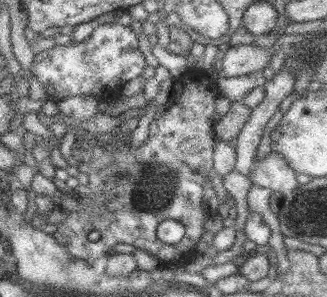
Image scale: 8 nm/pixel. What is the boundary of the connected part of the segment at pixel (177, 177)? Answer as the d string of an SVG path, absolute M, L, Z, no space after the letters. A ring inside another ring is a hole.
M196 67L188 68L185 73L178 78L174 78L172 89L173 97L165 105L165 111L160 117L154 118L150 123L150 132L141 146L131 148L127 146L128 138L123 141L115 140L115 131L119 131L119 126L105 135L92 134L95 141L89 144L89 140L77 138L73 144L71 156L79 159L81 163L89 163L93 157L101 154L111 155L113 162L101 170L91 171L88 174L89 182L87 188L90 193L86 195L84 201L80 201L81 210L67 211L67 216L59 224L53 236L59 241L65 249L68 249L69 255L73 259L91 262L104 254L112 254L113 245L125 243L139 247L151 255L155 255L159 261L163 261L171 266L189 263L190 259L195 257L197 242L205 233L203 224L211 217L206 205L203 205L203 184L213 171L213 152L216 135L214 134L215 99L221 95L218 90L218 84L203 70ZM96 196L104 198L104 203L98 203ZM166 219L176 219L185 226L186 233L179 242L173 245L167 245L156 236L156 229L159 223ZM90 231L99 233L98 241L89 241L87 234Z

